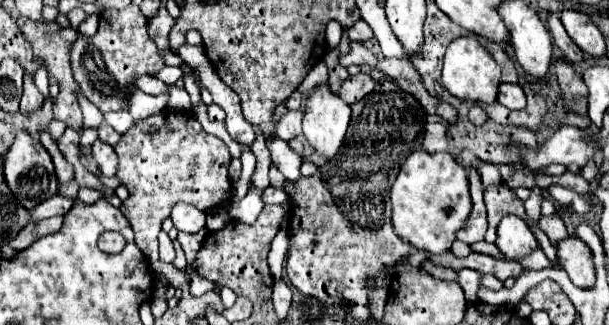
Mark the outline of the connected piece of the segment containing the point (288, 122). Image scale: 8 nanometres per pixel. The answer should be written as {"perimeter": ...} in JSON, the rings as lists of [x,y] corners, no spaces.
{"perimeter":[[[289,110],[281,122],[279,122],[279,128],[277,128],[277,136],[285,142],[289,142],[291,138],[299,136],[301,134],[301,120],[303,120],[303,110]]]}

